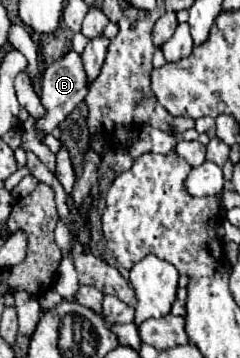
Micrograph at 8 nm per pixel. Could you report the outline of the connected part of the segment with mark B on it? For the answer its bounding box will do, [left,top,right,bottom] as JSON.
[35,50,89,138]

